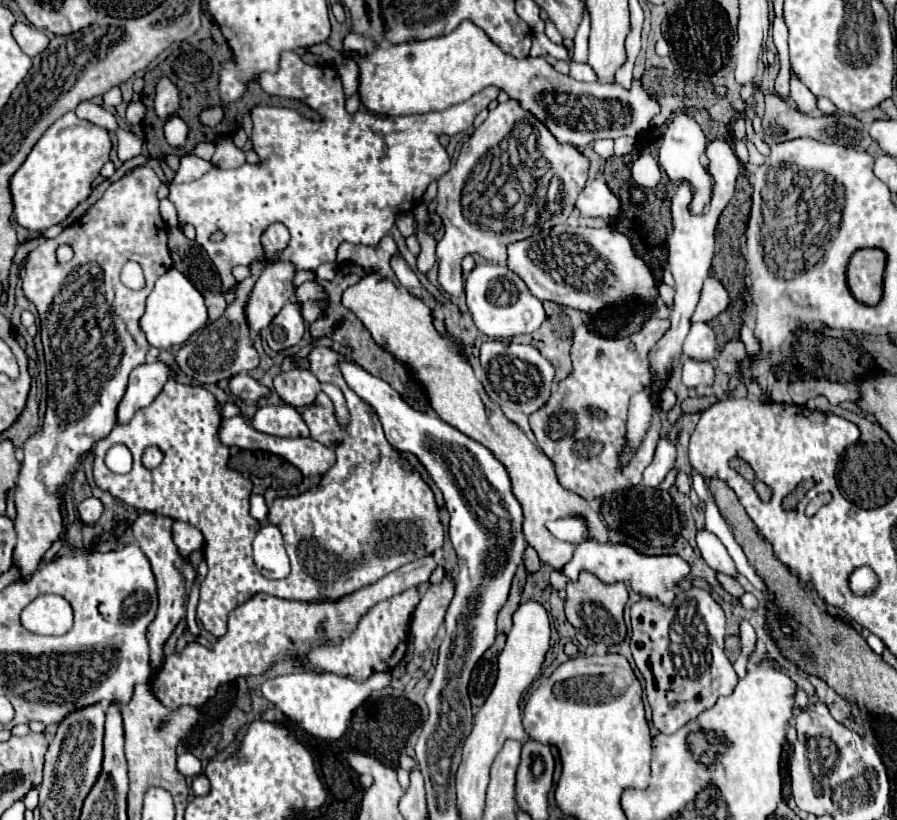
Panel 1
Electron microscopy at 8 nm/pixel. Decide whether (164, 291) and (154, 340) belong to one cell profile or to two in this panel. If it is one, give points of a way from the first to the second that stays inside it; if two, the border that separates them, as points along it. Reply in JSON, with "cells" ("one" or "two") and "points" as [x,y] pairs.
{"cells":"one","points":[[161,316]]}

